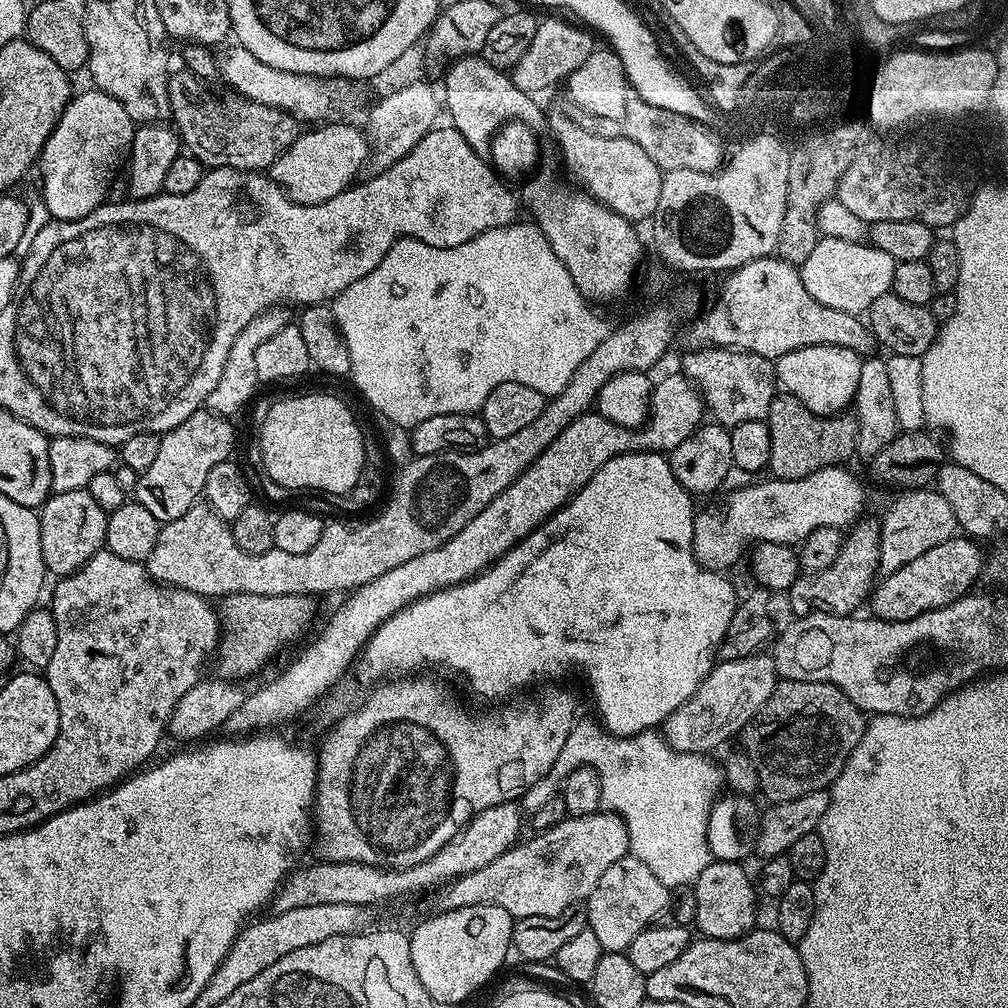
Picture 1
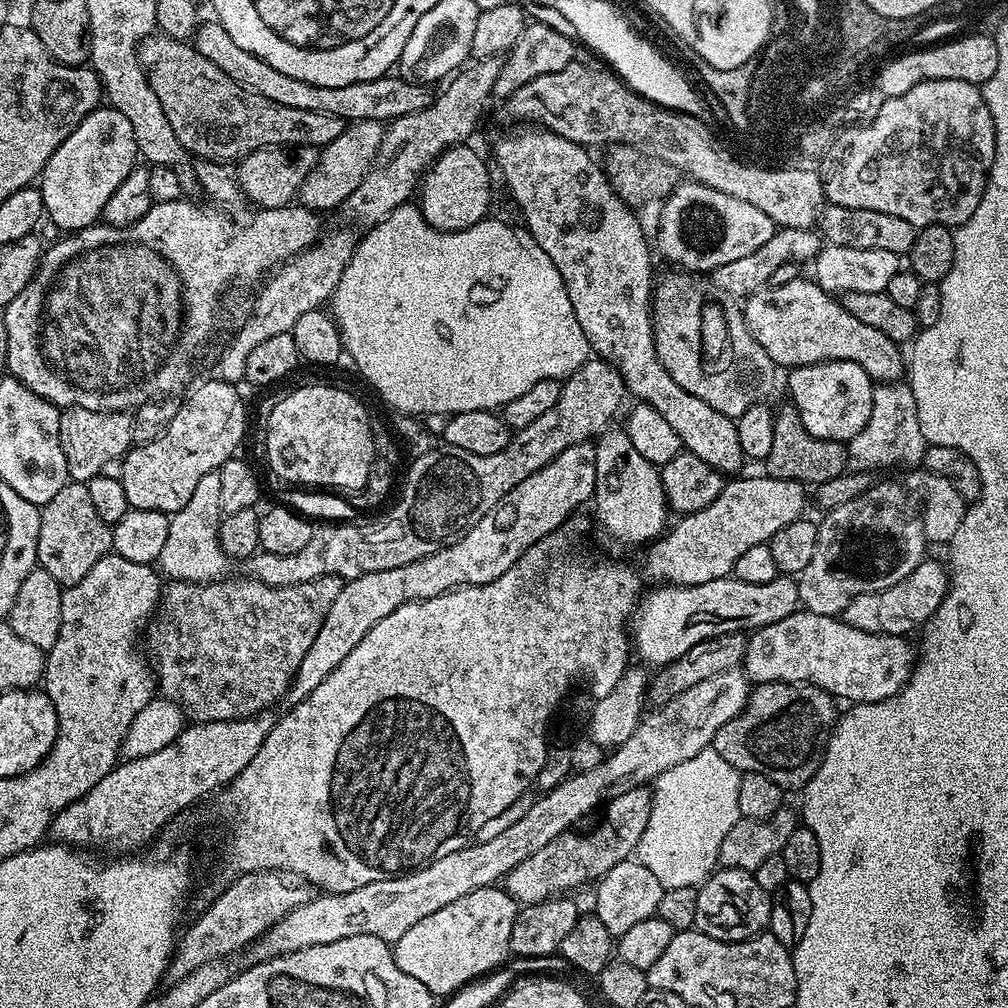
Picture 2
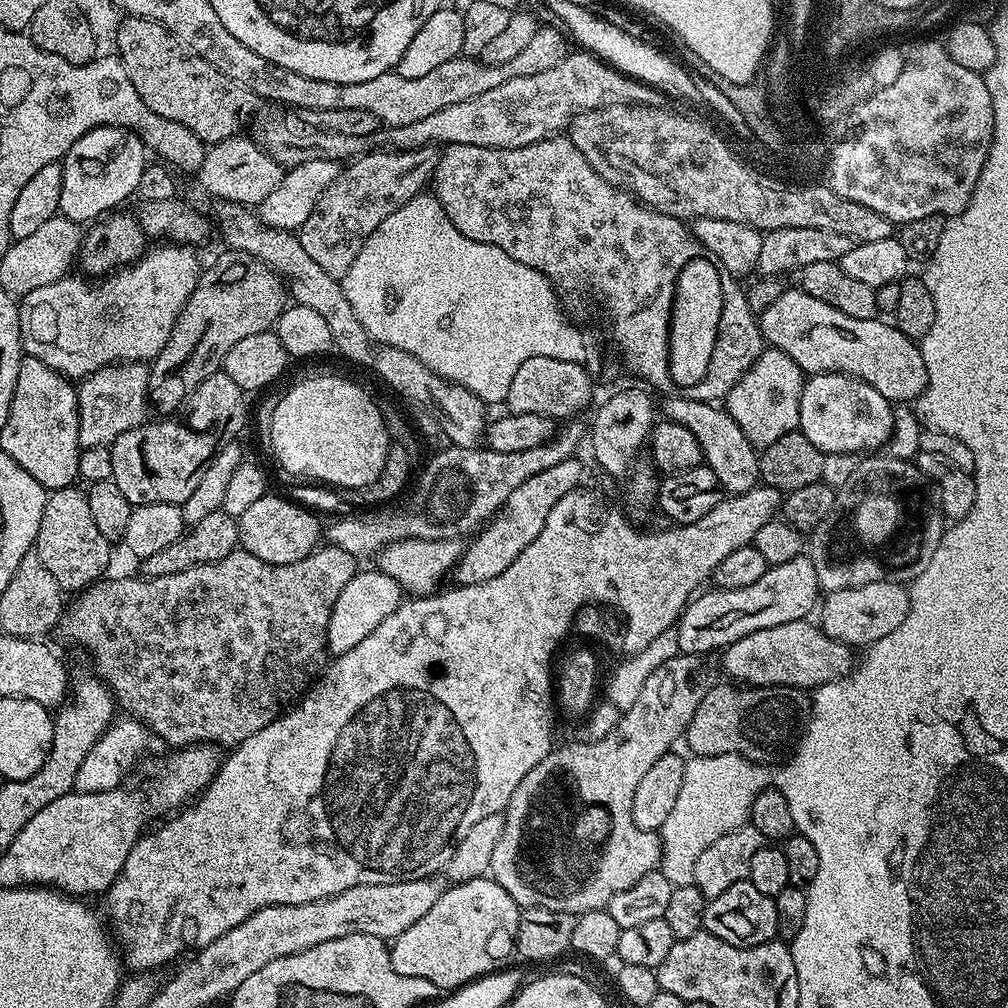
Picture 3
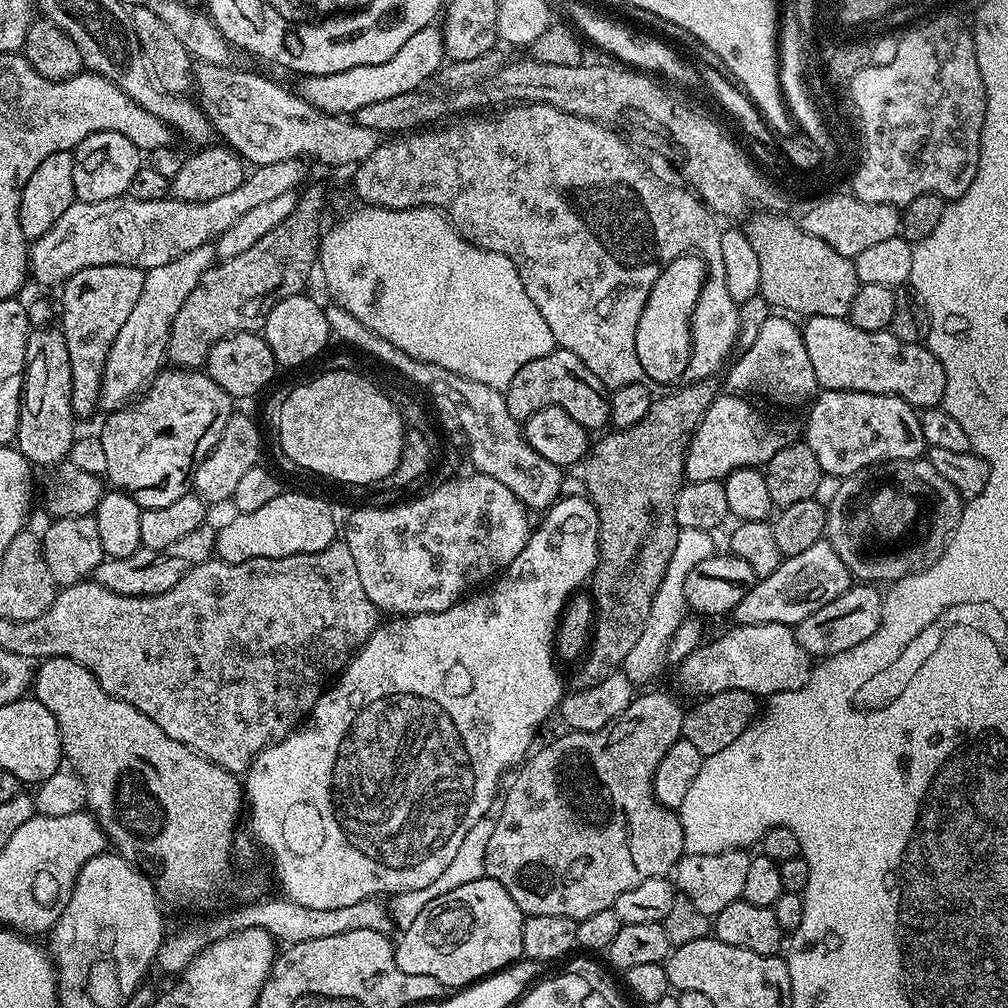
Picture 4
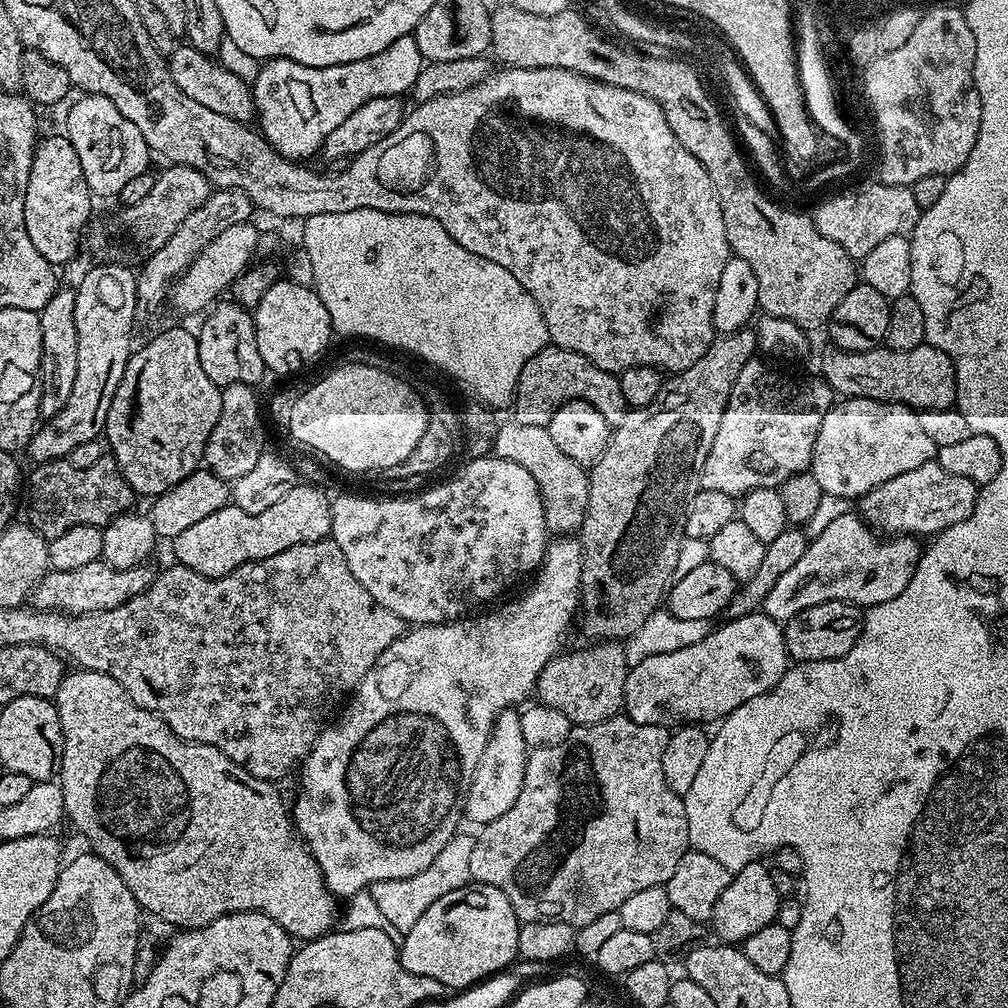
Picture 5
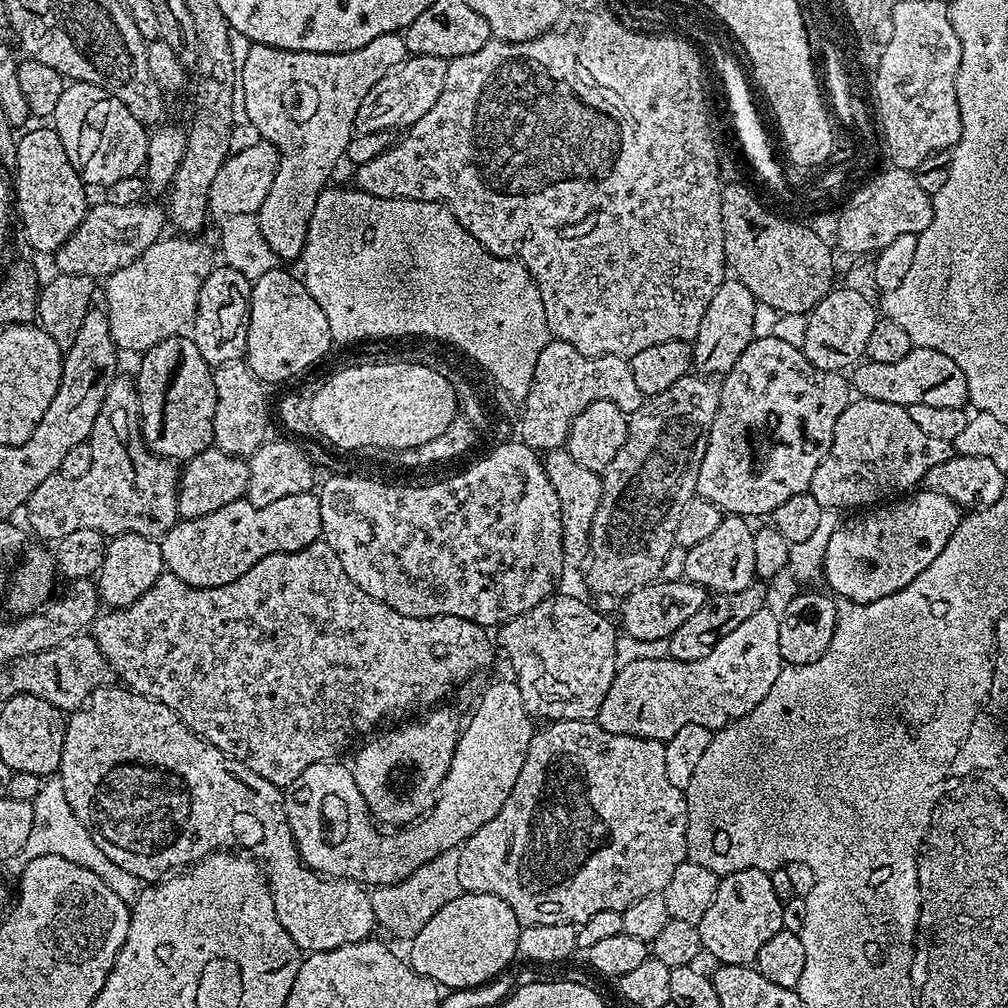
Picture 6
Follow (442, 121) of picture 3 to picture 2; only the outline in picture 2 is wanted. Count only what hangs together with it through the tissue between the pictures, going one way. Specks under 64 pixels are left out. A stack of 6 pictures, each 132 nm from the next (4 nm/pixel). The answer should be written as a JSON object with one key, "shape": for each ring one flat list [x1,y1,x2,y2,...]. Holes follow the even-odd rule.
{"shape":[[573,62,566,66,566,70,558,70,558,74,542,74,542,78,534,78,534,82,526,82,526,86,514,90,514,94,506,100,509,114,520,120,516,122,527,122,532,126,546,128,562,138,570,138,570,142,575,144,628,144,632,148,641,149,656,159,674,166,695,183,705,184,714,190,722,190,722,194,730,194,734,198,742,198,742,202,750,202,750,206,758,206,762,214,766,214,781,228,817,227,820,214,826,207,824,181,817,169,815,172,812,168,759,168,756,164,743,164,708,129,709,125,697,116,675,112,672,108,663,108,661,104,655,104,653,100,640,96,611,71,599,72,596,68,588,69,580,63]]}

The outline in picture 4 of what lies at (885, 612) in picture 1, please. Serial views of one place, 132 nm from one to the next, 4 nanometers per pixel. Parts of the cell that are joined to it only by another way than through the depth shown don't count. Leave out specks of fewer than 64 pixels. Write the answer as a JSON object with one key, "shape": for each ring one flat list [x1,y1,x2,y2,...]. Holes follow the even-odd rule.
{"shape":[[868,582,853,583,841,596,834,598,834,602,826,602,826,606,822,606,822,610,814,610,814,614,810,614,810,618,802,618,802,622,795,625,794,628,798,646,802,646,802,650,806,650,808,655,813,658,827,658,842,654,846,650,852,649,853,646,858,646,858,642,866,642,866,638,870,638,870,634,874,634,874,630,878,630,882,618,882,592,881,589,876,588,879,587]]}

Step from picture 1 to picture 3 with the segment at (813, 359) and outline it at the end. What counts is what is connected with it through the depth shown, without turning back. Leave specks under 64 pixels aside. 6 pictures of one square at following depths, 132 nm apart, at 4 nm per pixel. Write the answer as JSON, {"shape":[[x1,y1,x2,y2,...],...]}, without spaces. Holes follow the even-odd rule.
{"shape":[[822,372,805,379,798,431,825,454,872,454,889,443,895,416,893,401,882,398,874,386,846,374]]}

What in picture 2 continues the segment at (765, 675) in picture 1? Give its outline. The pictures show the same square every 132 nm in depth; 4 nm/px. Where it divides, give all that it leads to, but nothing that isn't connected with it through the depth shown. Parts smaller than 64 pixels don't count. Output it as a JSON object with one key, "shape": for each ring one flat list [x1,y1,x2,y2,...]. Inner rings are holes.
{"shape":[[731,668,722,674,714,674,714,678,706,678,690,686,690,690,682,690,674,698,670,698,664,704,653,707,652,713,644,721,637,723,632,730,632,736,626,738,626,742,616,745,605,755,604,761,594,770,578,772,565,778,561,784,548,792,543,793,532,805,522,818,509,826,502,834,496,835,489,841,476,840,469,843,466,848,459,848,446,858,431,860,429,864,423,864,420,868,414,868,398,876,390,876,387,880,370,882,366,886,358,886,358,890,349,892,333,892,331,894,317,895,310,902,298,906,298,910,290,910,284,918,274,926,270,926,255,944,251,945,252,960,272,960,276,956,285,956,294,950,306,950,310,946,322,946,326,942,338,942,338,938,354,938,358,934,370,934,383,940,394,942,410,930,410,926,422,922,426,914,434,914,434,910,442,910,442,906,450,906,450,902,462,898,462,894,470,894,470,890,479,888,491,888,497,882,503,881,518,862,526,862,530,854,538,854,542,846,554,842,561,834,569,831,579,822,583,816,588,816,596,807,599,809,605,802,618,798,618,794,626,794,626,790,634,790,651,785,666,770,674,770,688,759,694,758,694,754,703,752,711,745,712,739,746,706,750,693,750,681,740,668]]}

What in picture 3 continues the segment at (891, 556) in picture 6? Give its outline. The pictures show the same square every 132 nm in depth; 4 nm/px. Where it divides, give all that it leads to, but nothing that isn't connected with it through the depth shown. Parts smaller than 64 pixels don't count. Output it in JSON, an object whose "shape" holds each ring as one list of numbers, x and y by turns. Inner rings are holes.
{"shape":[[804,554,796,556,790,562,769,566,766,574,762,574,762,578,754,582,754,586,742,586,742,590,716,588,711,591,701,591,684,607,684,612,674,628,681,649,723,650,738,638,754,634,754,630,766,630,770,626,782,626,786,622,803,620,812,607,812,611,817,607,822,596,811,559]]}

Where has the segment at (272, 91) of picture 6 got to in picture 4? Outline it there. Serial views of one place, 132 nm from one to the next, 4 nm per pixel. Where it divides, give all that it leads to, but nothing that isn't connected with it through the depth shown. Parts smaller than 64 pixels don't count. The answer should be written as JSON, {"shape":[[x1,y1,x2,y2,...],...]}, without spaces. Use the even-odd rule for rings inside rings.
{"shape":[[429,26,418,30,386,62,374,66,354,66,350,70,338,70,338,74,325,76,305,76,299,82,298,95,314,105,319,112,328,112,332,116,351,117,362,106,373,102,382,102,382,98,394,98,397,94,406,94,423,89,428,79,435,77,445,63,444,33,439,27]]}

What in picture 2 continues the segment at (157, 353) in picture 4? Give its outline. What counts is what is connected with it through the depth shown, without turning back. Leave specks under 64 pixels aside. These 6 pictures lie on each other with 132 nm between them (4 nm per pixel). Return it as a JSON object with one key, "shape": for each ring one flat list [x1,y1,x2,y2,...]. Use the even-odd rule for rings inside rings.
{"shape":[[66,408,60,414,60,437,66,454,69,477,86,482,100,475,110,458,121,458,133,447,132,416,128,412,95,412,85,408]]}

